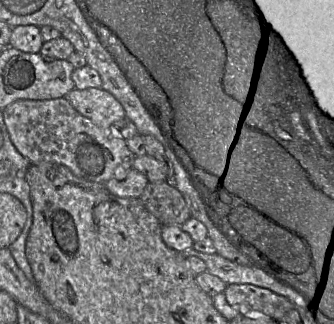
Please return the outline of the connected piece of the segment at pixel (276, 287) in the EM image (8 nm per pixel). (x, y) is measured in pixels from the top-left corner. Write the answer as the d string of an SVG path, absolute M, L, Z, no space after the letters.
M199 252L197 257L206 263L208 273L219 278L227 285L250 284L267 289L272 293L285 297L284 299L298 296L292 289L277 283L253 266L235 264L217 253L204 254Z

